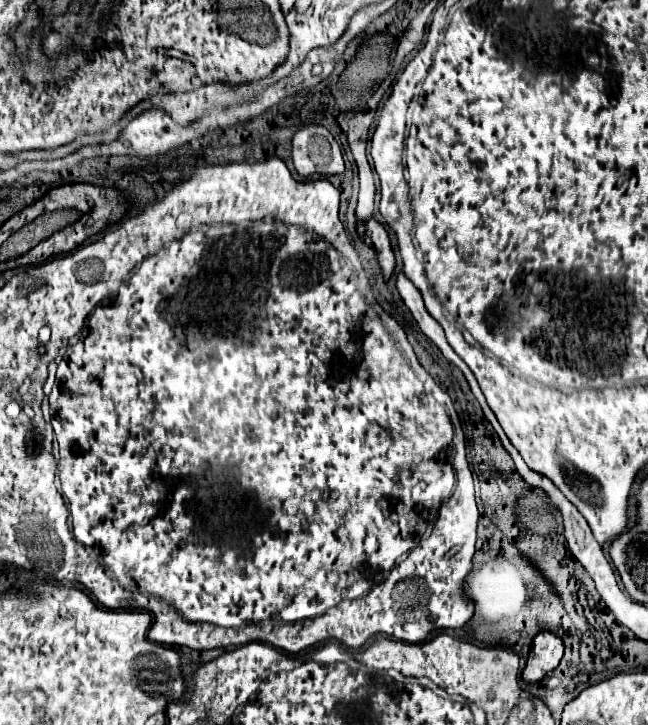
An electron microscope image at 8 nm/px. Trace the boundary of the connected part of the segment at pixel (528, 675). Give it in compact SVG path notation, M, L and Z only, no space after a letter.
M540 632L532 642L532 652L522 672L522 680L528 684L538 684L548 672L552 672L560 664L562 654L562 640L550 632Z

